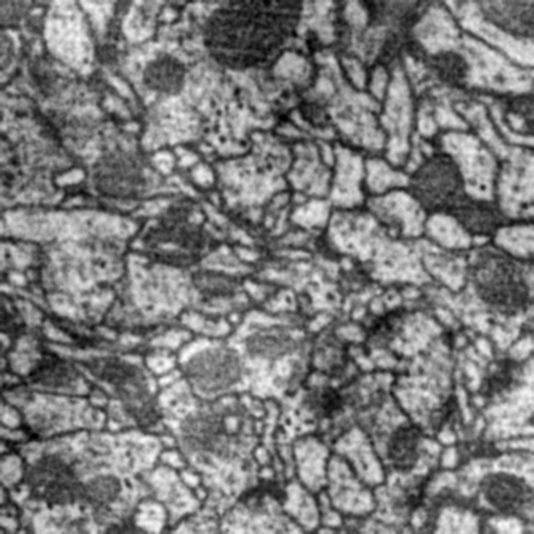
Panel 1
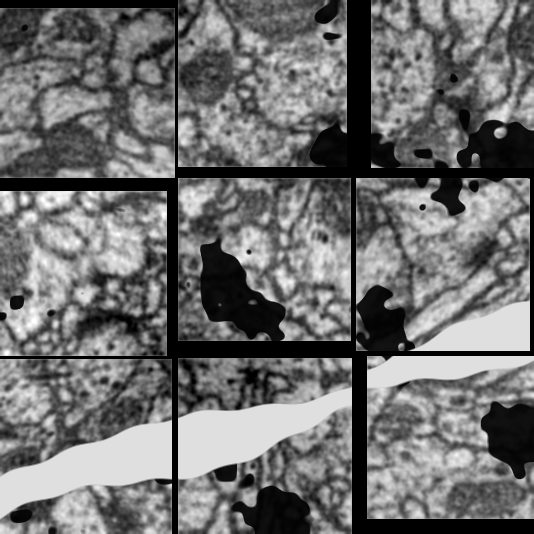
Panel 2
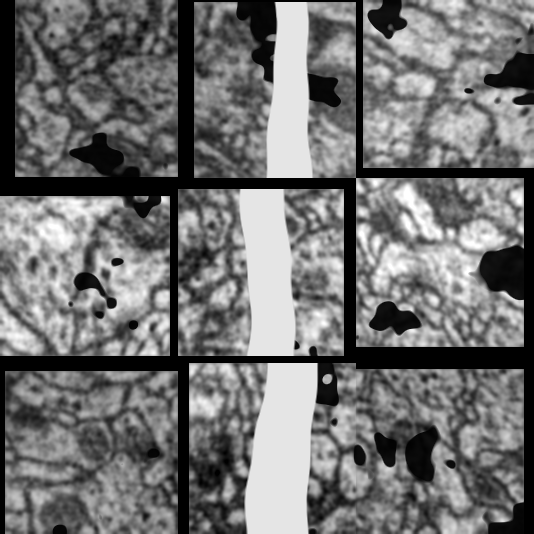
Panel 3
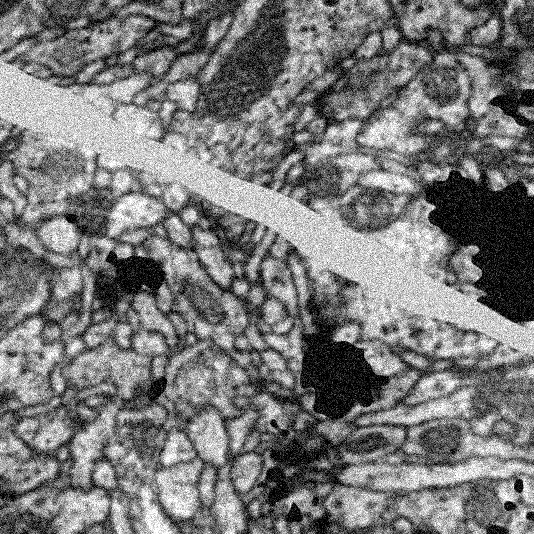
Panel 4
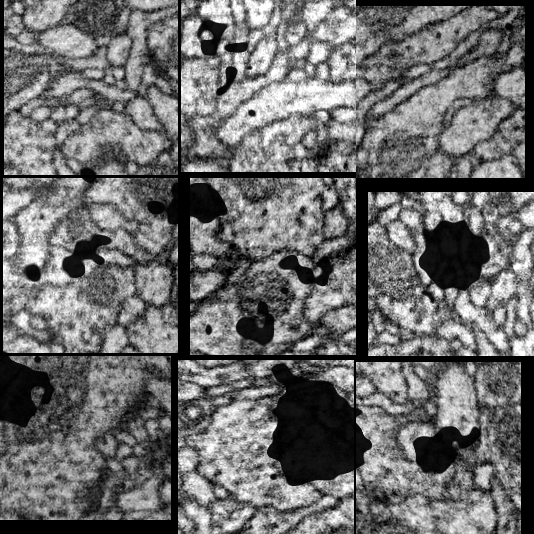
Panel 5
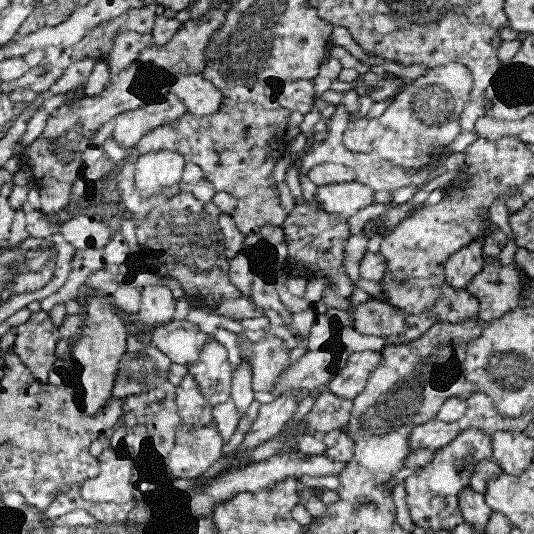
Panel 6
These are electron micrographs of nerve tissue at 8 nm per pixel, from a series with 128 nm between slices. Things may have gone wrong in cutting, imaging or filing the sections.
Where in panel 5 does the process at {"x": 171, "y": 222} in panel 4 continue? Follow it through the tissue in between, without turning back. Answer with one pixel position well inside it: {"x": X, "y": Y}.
{"x": 398, "y": 233}

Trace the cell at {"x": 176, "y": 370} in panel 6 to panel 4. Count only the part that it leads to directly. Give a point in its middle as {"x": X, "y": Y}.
{"x": 175, "y": 422}

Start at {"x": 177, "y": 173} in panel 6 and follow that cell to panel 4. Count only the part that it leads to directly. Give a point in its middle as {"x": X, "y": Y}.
{"x": 140, "y": 208}

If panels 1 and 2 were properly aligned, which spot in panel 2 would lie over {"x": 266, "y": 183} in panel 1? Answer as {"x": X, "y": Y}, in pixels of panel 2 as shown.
{"x": 259, "y": 158}

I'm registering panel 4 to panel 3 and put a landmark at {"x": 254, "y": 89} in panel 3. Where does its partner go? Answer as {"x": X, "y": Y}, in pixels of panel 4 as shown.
{"x": 294, "y": 75}

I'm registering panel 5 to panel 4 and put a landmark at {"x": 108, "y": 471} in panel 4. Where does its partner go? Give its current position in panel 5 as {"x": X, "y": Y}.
{"x": 487, "y": 488}

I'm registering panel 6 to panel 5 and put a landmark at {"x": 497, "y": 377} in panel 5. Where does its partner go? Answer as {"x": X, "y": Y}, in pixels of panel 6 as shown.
{"x": 148, "y": 364}

